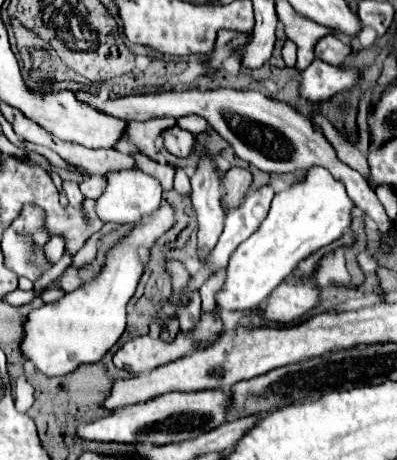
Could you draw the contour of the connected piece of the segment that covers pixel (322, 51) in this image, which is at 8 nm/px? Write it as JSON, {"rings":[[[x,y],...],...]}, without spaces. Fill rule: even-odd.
{"rings":[[[326,34],[322,36],[316,46],[314,46],[314,56],[322,62],[328,64],[342,64],[344,58],[350,54],[350,46],[346,42],[342,42],[336,34]]]}

